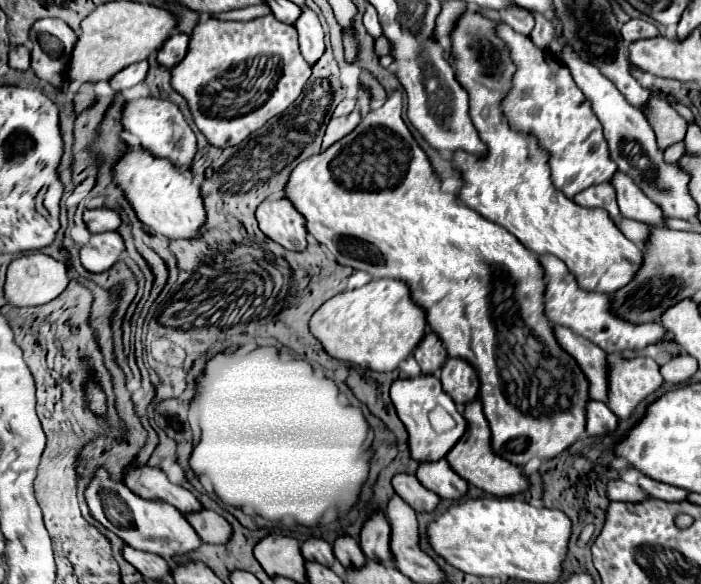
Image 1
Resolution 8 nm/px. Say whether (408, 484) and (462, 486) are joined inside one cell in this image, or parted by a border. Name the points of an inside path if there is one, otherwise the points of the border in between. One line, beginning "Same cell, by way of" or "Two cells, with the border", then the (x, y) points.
Two cells, with the border (415, 475), (426, 489), (433, 491), (441, 498)

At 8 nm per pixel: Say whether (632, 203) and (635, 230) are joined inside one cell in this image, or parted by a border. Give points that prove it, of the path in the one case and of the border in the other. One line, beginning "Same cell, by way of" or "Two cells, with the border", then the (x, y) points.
Two cells, with the border (621, 216), (636, 221), (641, 221), (642, 223), (647, 223), (648, 225), (651, 225), (651, 228)

